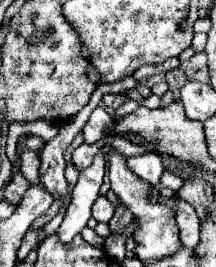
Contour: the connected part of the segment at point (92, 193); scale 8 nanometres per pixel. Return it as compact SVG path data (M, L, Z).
M99 151L93 163L79 173L79 181L75 183L71 203L57 231L59 241L69 243L77 233L81 233L87 227L87 221L91 219L91 207L99 197L103 175L105 175L105 157L103 157L103 151Z

